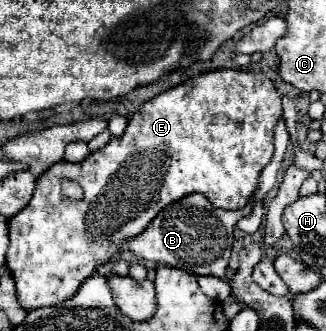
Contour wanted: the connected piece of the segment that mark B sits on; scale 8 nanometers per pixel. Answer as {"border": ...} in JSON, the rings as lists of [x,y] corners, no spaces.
{"border":[[[280,120],[280,124],[274,130],[274,156],[270,160],[270,164],[264,168],[264,172],[260,174],[260,184],[256,188],[256,192],[252,194],[252,200],[248,200],[248,204],[240,210],[220,210],[214,208],[202,194],[188,194],[184,196],[180,202],[174,202],[170,206],[166,206],[162,212],[158,212],[158,216],[150,222],[150,226],[136,238],[130,238],[126,242],[126,248],[130,252],[134,252],[138,258],[144,258],[148,262],[158,262],[158,264],[168,264],[168,266],[178,266],[184,270],[190,270],[196,276],[208,274],[208,276],[216,276],[216,278],[226,278],[228,272],[228,260],[232,254],[232,242],[234,242],[234,226],[236,222],[252,212],[252,206],[256,202],[262,202],[262,198],[276,186],[278,182],[278,170],[282,166],[286,148],[288,148],[288,130],[284,126],[284,122]]]}

